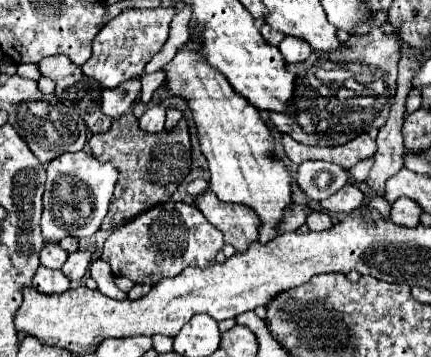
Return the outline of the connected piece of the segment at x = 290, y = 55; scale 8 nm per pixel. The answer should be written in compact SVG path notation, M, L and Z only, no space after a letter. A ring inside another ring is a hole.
M287 36L281 44L279 44L279 50L283 54L283 58L289 62L289 64L295 64L295 62L305 62L309 56L311 56L311 46L295 36Z

